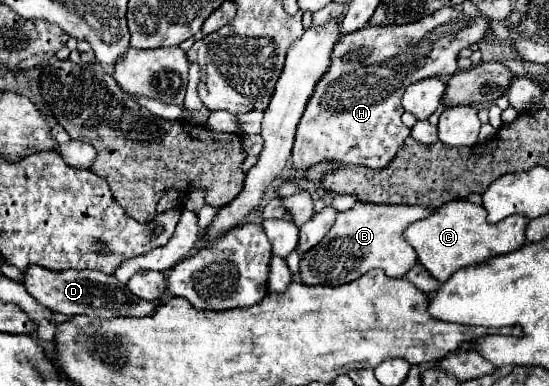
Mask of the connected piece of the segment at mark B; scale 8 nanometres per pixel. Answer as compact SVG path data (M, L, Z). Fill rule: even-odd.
M358 201L350 211L338 213L324 239L300 259L300 281L304 285L344 285L370 269L382 269L388 277L402 277L414 263L416 253L404 241L404 229L428 217L432 211L420 205L368 205Z

